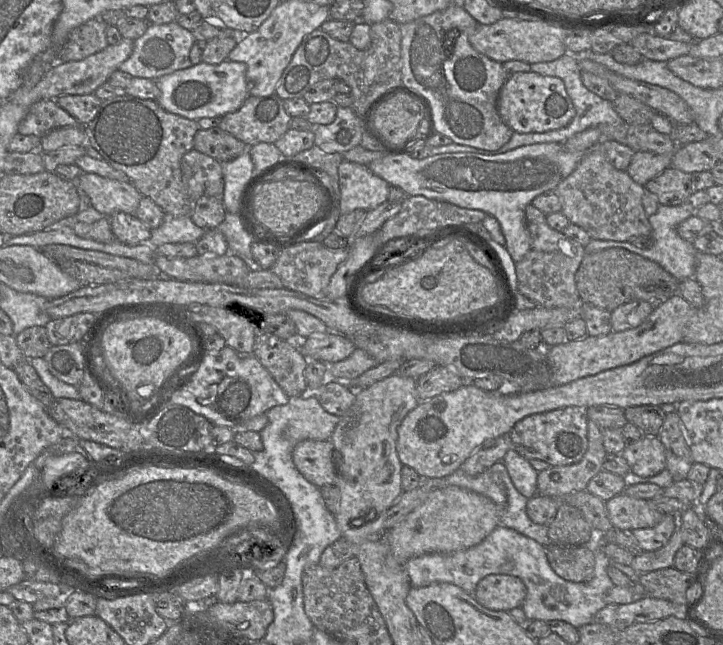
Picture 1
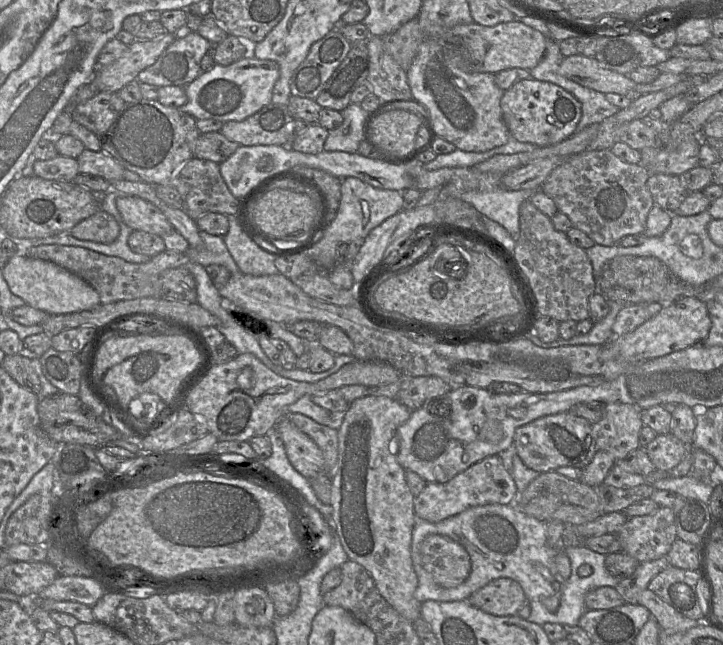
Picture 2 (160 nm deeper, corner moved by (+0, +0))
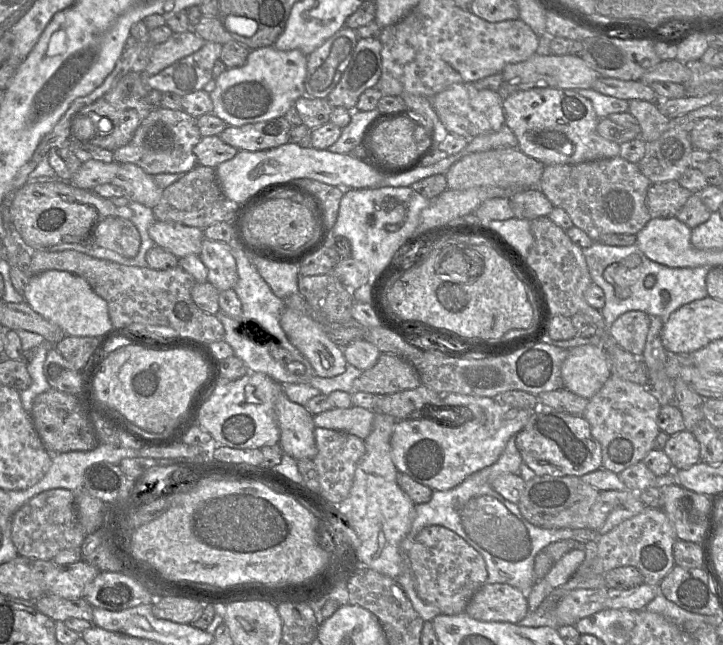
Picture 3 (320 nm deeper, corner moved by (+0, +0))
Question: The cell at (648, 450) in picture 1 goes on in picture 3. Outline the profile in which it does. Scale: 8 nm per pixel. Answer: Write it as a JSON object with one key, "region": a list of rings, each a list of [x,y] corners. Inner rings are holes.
{"region":[[[683,430],[671,435],[663,449],[674,470],[688,469],[701,462],[700,444],[692,431]]]}

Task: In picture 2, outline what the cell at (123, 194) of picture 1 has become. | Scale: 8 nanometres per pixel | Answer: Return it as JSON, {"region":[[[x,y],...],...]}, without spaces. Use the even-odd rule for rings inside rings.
{"region":[[[130,195],[119,196],[116,207],[123,222],[133,230],[163,236],[174,230],[166,216],[152,203]]]}

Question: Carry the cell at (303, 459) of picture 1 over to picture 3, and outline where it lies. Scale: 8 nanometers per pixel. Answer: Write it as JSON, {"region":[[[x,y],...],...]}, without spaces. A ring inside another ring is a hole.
{"region":[[[283,390],[275,402],[275,414],[283,452],[295,460],[313,460],[317,454],[314,415],[305,406],[290,401]]]}

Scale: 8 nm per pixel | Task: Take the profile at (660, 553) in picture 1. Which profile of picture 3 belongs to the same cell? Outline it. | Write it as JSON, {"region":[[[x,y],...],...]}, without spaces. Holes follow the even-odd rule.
{"region":[[[642,583],[629,589],[607,589],[606,609],[645,609],[659,593],[659,585]]]}

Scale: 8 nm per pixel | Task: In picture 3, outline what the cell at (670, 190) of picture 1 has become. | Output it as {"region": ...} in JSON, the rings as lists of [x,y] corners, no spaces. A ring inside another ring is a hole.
{"region":[[[676,180],[651,184],[646,198],[651,218],[676,217],[691,195]]]}

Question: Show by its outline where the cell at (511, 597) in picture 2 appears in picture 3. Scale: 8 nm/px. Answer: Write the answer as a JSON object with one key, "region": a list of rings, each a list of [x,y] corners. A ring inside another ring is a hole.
{"region":[[[486,583],[472,597],[465,612],[479,621],[518,624],[529,613],[527,593],[504,583]]]}

